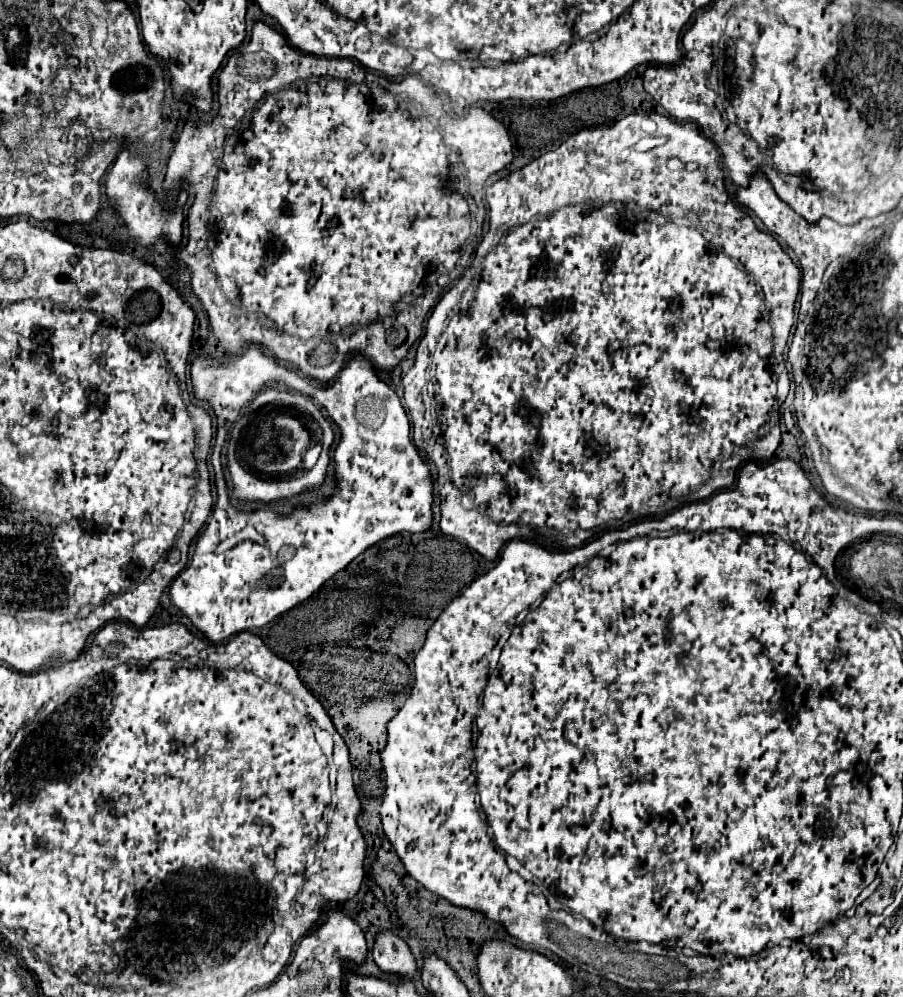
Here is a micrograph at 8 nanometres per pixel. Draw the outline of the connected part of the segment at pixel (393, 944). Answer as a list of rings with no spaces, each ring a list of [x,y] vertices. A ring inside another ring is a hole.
[[[389,930],[375,934],[375,944],[373,944],[371,954],[373,954],[375,964],[383,972],[399,974],[403,978],[411,978],[417,972],[415,958],[409,946],[405,944],[405,940],[401,940],[399,936],[395,936]]]

